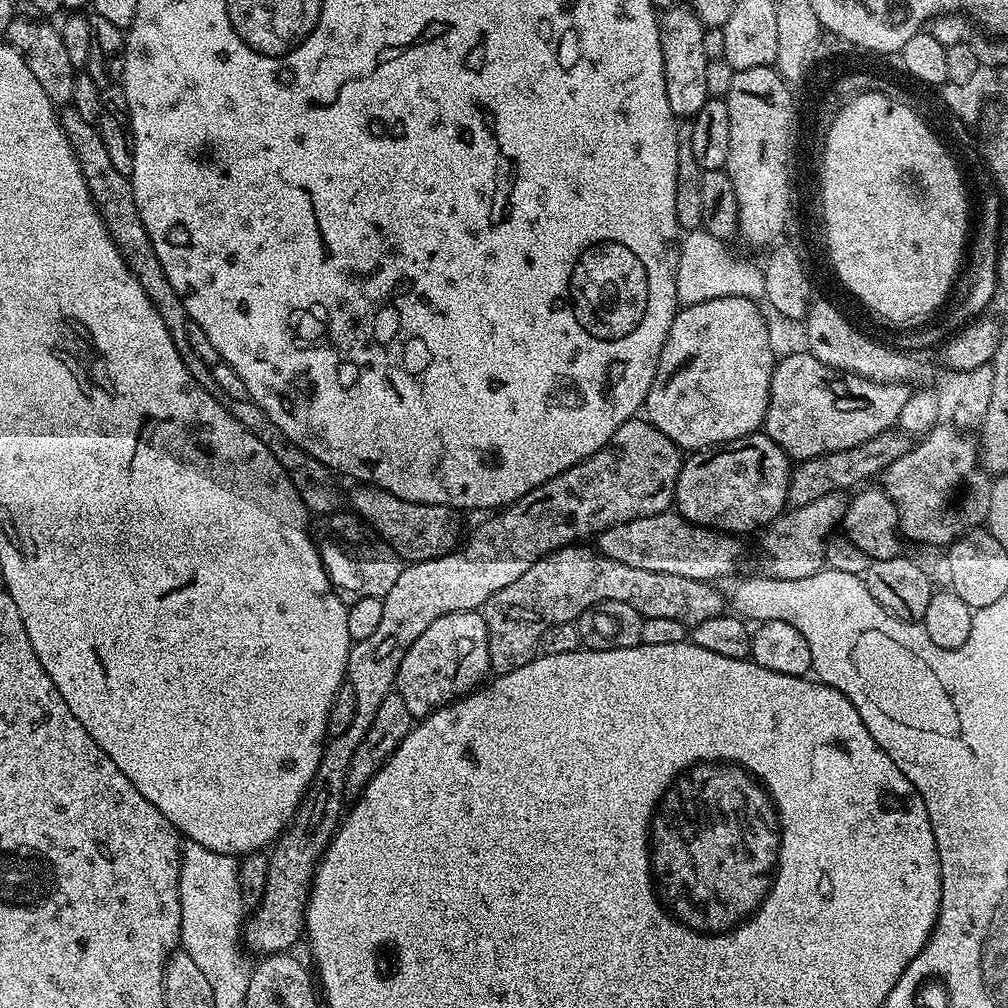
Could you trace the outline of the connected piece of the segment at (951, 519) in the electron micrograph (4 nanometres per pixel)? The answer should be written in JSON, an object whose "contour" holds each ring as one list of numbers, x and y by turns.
{"contour":[[940,422,923,437,917,448,904,452,896,461,889,463,886,468,886,491,894,502,900,519,900,531,905,537,917,540,920,544,953,544,965,532,983,525,988,511,990,495,988,478,978,459,978,444,971,435,965,434,958,428]]}

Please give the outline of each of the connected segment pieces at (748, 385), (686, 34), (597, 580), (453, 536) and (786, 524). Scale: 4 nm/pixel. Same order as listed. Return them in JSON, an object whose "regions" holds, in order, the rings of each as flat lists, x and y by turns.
{"regions":[[[723,296,700,304,681,307,670,326,670,334,658,358,658,370,652,379,643,411,654,425,681,450,699,450,749,436,763,425,768,409,772,371,778,356,772,353,772,336,755,299,747,296]],[[683,6,663,9,658,19,664,77,666,78,666,98,670,102,670,110,678,118,694,117,710,99,706,86,706,68,709,59,702,46,704,24,696,12]],[[569,546,557,548,547,556,540,557,522,578,510,582,498,590,498,594,490,594,485,602,482,615,488,631,488,649,490,650,490,668,493,673,503,674,518,670,518,666,526,666,535,660,540,639,551,627,559,623,570,623,579,620,580,615,594,605,609,600,610,602,626,602,626,606,634,606,645,618,674,618,674,622,682,622,691,626,698,622,706,622,706,618,723,616,726,612,726,596,719,592,713,583,707,580,682,578,682,574,658,574,654,570,637,570,634,566,626,566,624,562,614,562,614,558,604,555,595,547]],[[356,486,352,492,352,508,351,511,376,531,404,562,433,560,445,556,457,547,461,539,457,513,445,504,406,502,375,486]],[[833,494,816,498,809,504,793,507,777,516,771,524,767,525,766,531,763,533,763,535,765,534,763,571,779,580,810,578,815,572,820,571,825,567,824,546,837,531,845,507,845,497]]]}

